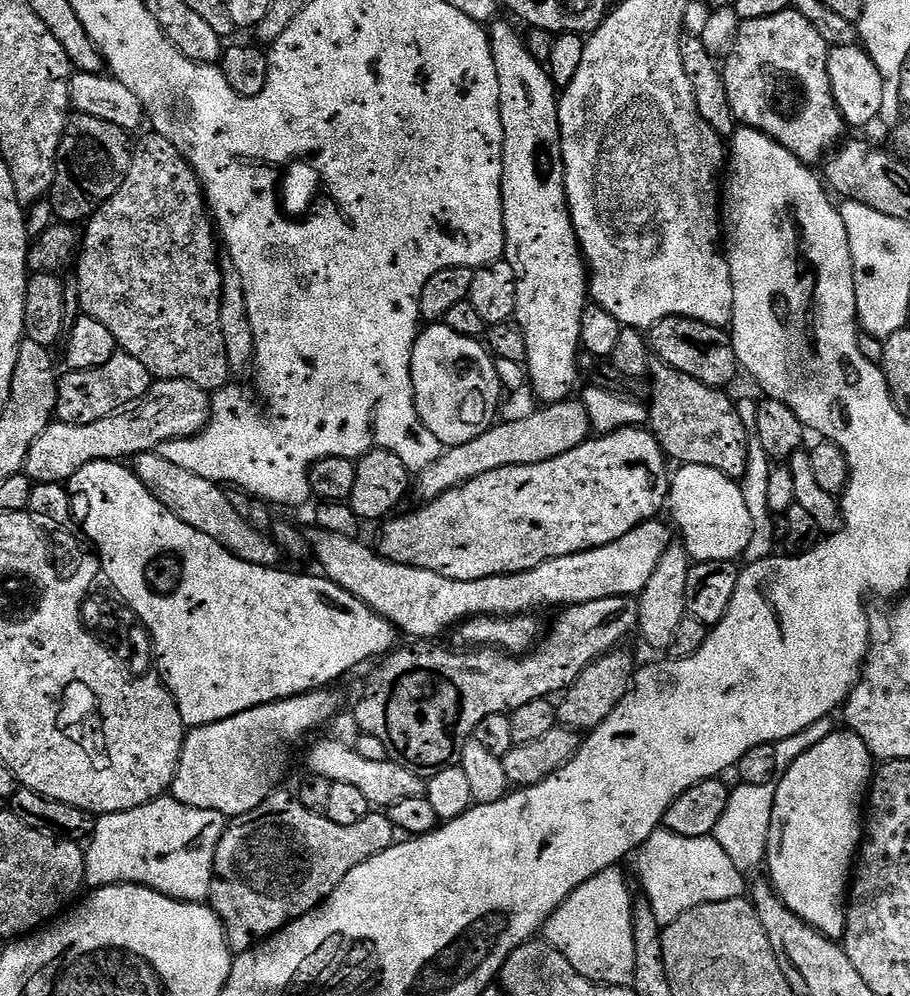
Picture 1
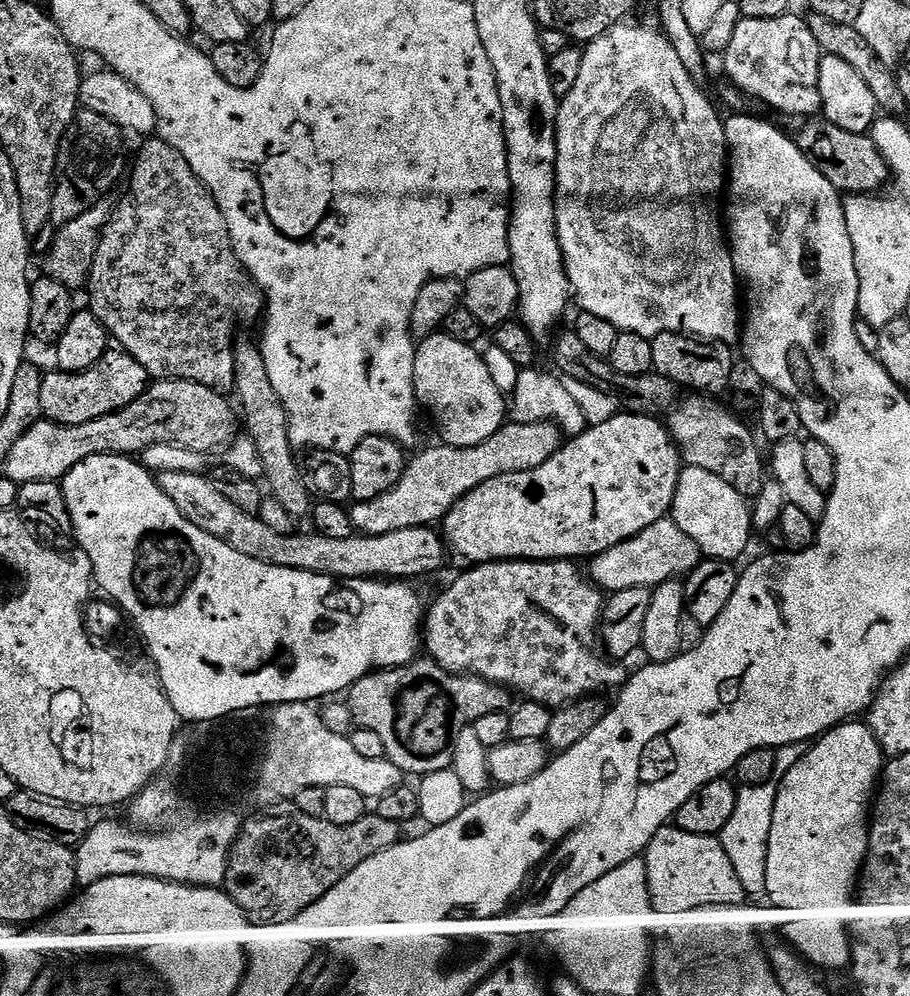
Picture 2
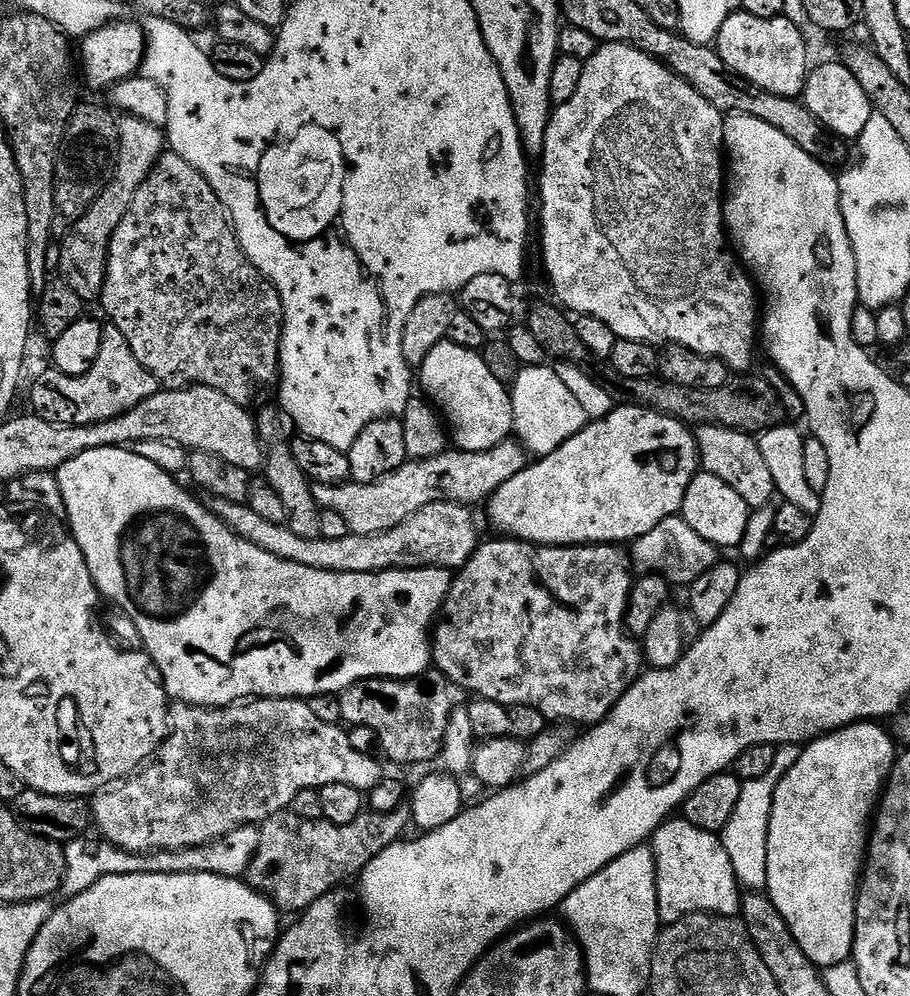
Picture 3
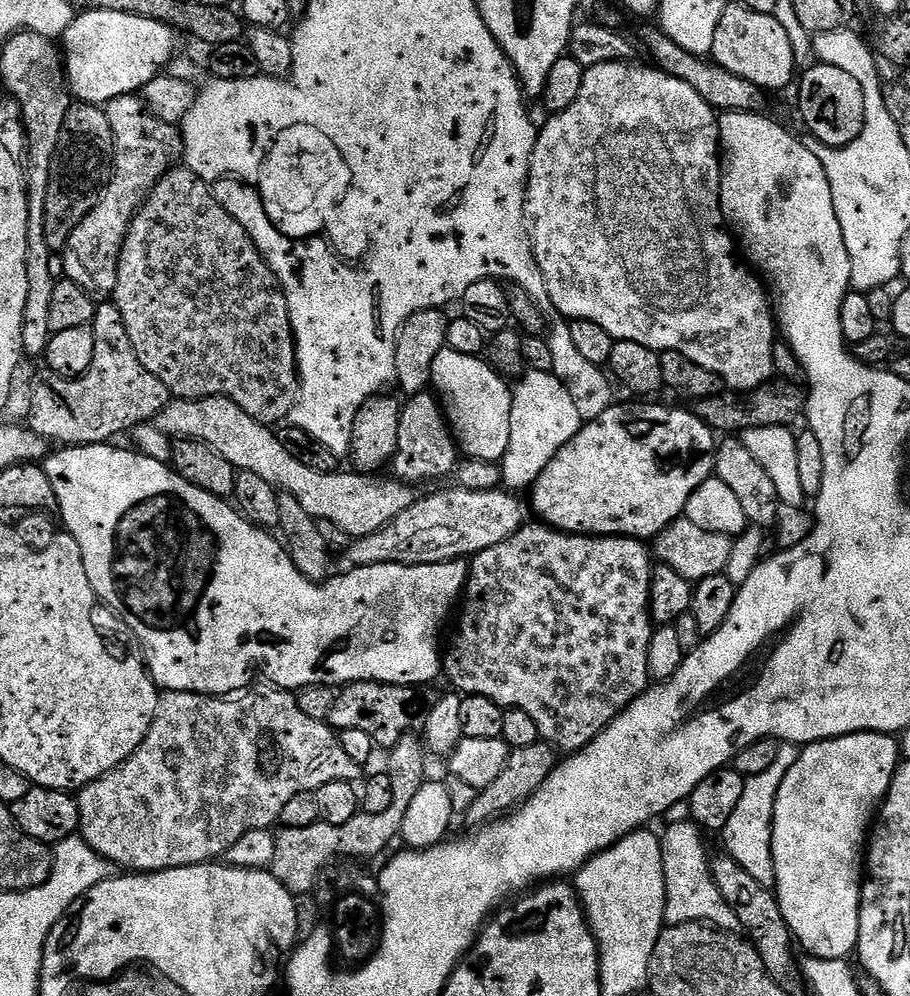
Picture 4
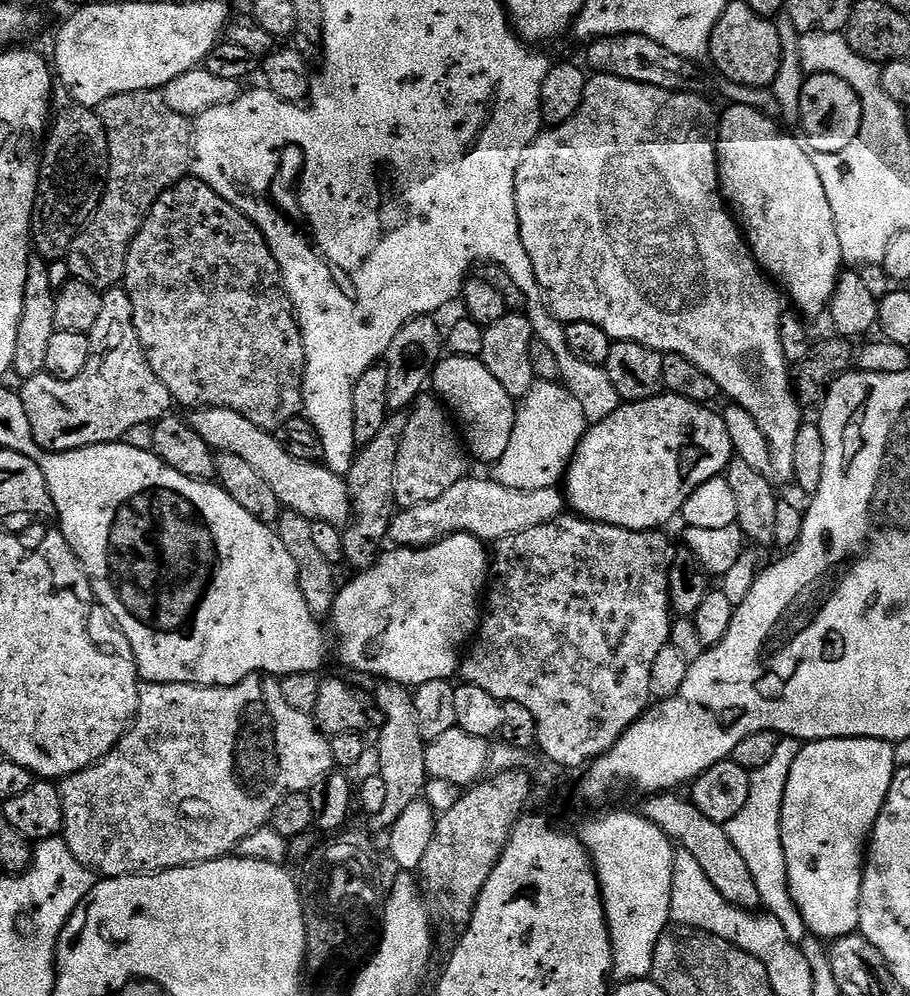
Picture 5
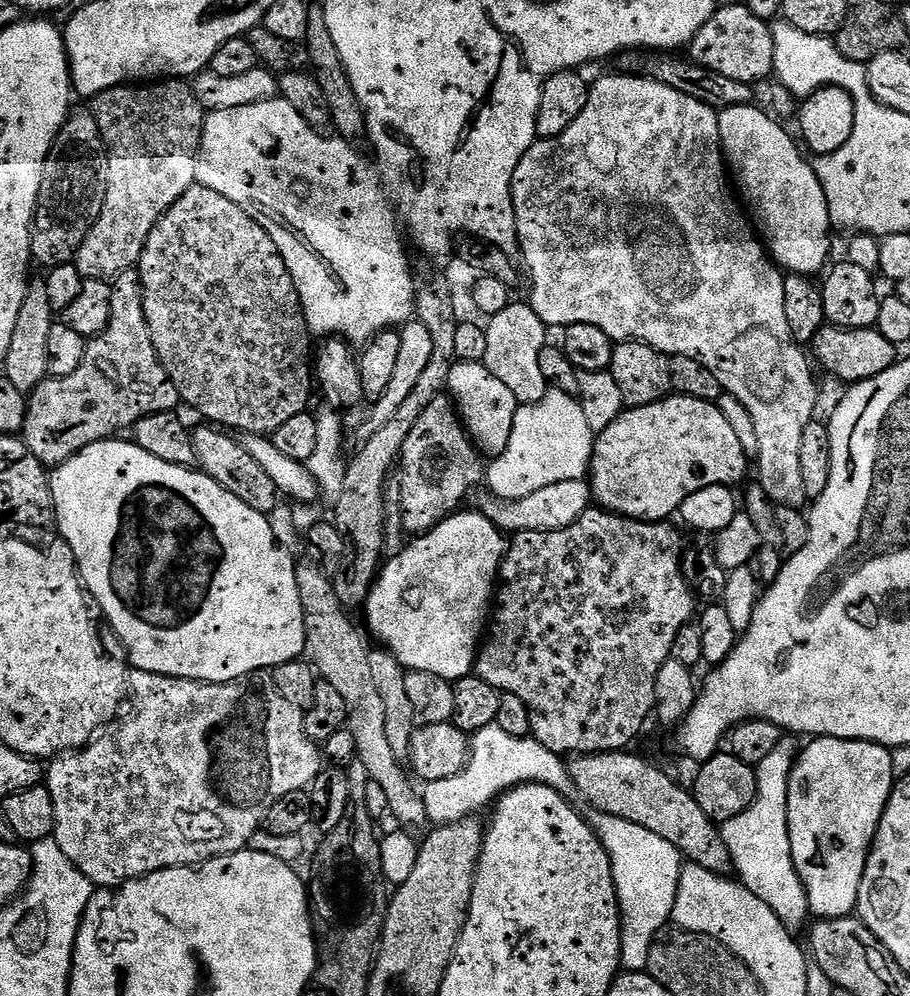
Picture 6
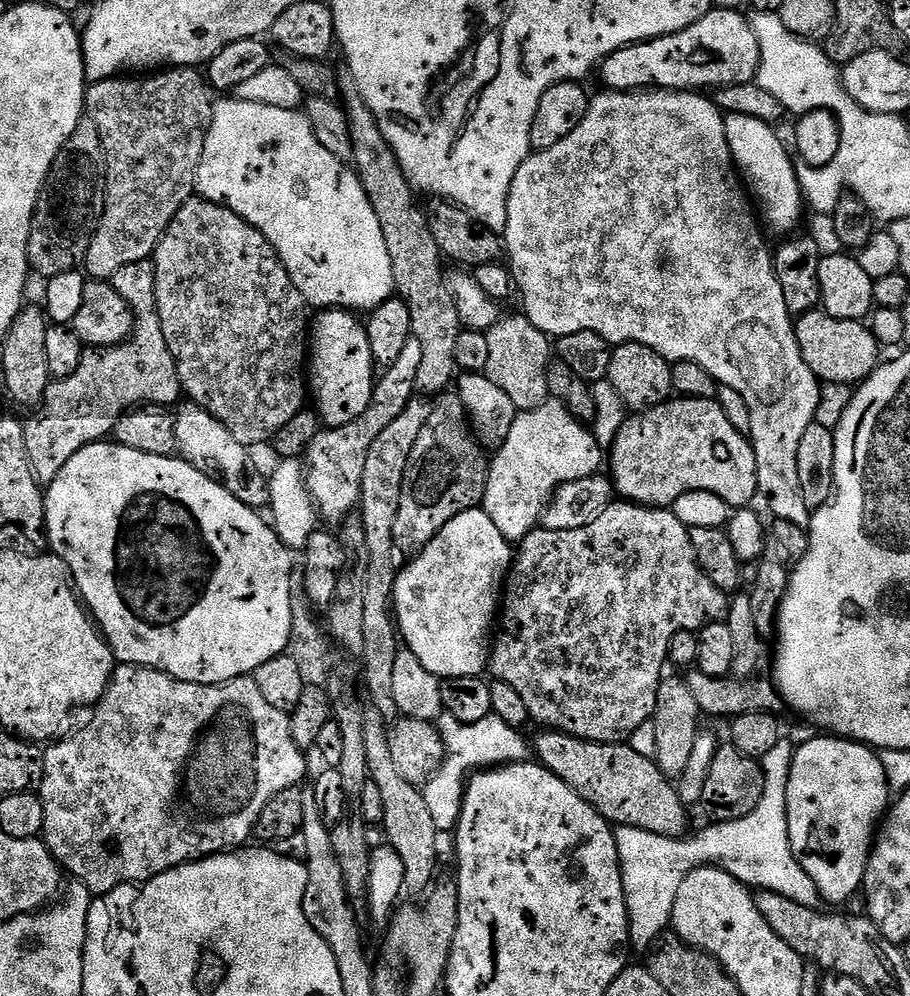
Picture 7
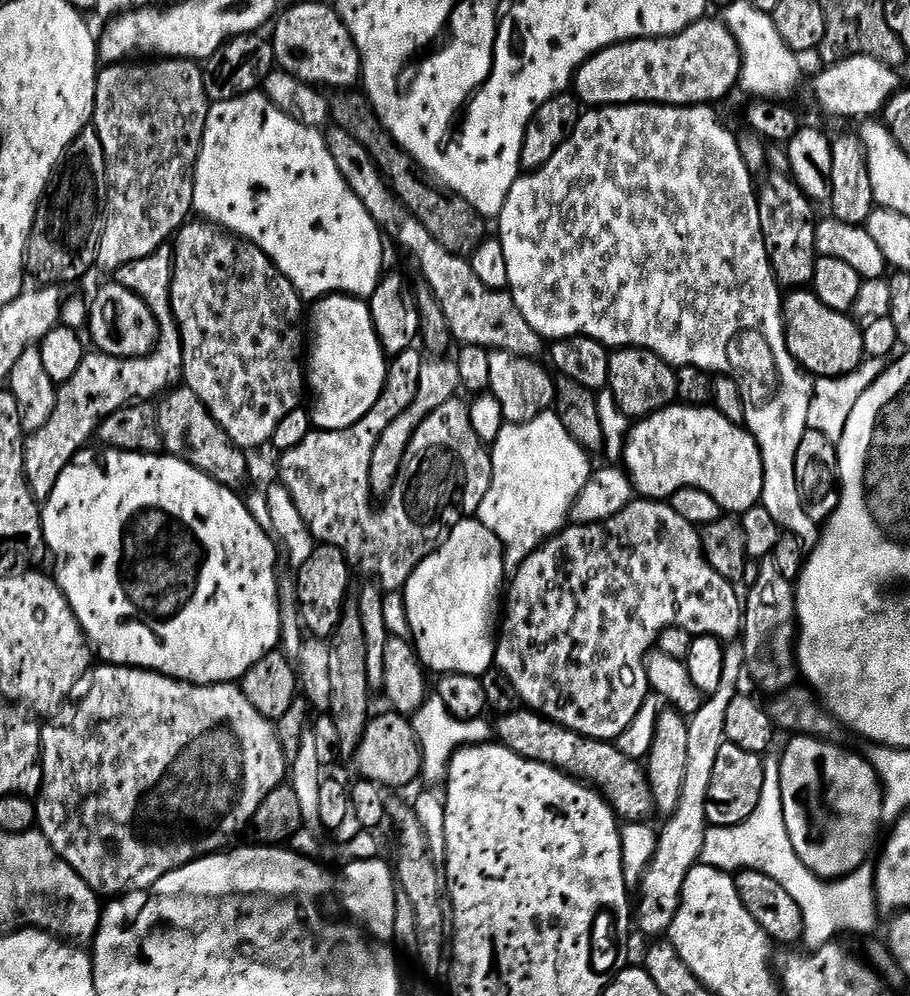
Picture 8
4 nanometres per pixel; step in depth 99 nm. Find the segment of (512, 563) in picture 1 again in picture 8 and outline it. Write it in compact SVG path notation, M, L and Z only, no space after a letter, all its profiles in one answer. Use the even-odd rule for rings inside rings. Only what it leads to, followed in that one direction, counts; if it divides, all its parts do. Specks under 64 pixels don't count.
M673 402L669 404L668 407L652 413L650 416L637 419L635 423L631 425L628 441L624 443L622 464L632 480L633 489L635 489L641 497L649 500L667 501L678 490L682 490L683 488L698 488L706 494L710 494L710 498L714 498L714 502L718 502L721 513L724 514L743 514L749 512L751 508L757 507L757 505L761 503L761 496L763 494L763 466L762 458L760 457L760 448L756 444L756 439L748 433L747 428L730 422L730 418L726 418L714 406L693 408L691 404Z

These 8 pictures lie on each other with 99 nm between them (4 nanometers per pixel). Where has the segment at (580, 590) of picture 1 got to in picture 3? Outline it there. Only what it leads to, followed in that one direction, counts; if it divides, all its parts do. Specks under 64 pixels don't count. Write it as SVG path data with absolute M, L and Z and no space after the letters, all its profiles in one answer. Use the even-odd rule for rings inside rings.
M679 514L658 522L650 534L642 534L642 538L638 538L631 548L630 560L637 573L661 576L673 586L692 584L694 578L702 578L702 574L706 574L706 570L718 562L718 550L706 542L702 534L696 533Z

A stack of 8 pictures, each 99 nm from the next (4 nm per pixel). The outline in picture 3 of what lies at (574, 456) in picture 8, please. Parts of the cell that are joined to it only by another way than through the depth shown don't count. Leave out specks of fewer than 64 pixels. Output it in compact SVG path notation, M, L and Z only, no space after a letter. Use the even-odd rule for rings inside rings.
M544 364L521 367L510 385L510 391L512 430L529 457L549 456L590 423L586 410L582 410L582 405L574 399L574 393L562 383L562 378L558 378L555 367Z

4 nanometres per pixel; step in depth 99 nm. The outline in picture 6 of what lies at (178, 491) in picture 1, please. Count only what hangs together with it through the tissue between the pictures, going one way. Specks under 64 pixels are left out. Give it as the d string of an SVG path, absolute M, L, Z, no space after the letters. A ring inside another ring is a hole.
M582 479L554 482L554 486L545 486L535 494L526 494L526 498L521 500L498 500L491 494L484 494L480 504L479 507L484 516L495 522L496 527L505 533L553 532L578 522L578 518L582 518L584 511L593 507L594 497L591 483L587 479Z

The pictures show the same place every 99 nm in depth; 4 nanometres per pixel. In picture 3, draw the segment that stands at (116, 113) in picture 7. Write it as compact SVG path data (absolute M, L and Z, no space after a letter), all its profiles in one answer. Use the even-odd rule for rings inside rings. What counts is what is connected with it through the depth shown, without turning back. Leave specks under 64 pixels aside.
M127 114L119 117L120 149L116 152L116 168L112 171L112 180L98 194L98 198L74 222L72 227L63 233L64 241L60 244L60 276L59 279L78 298L85 302L99 301L102 286L106 282L106 266L110 238L114 238L114 230L118 230L118 222L122 222L126 210L130 210L130 202L134 202L134 194L138 194L138 186L146 182L150 170L160 161L166 151L166 132L164 128L154 126L150 122L142 122L142 118Z

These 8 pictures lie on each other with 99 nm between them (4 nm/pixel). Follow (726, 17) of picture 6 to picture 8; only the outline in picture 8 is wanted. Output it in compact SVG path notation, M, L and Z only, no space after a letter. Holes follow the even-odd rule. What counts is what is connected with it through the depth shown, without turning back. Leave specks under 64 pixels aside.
M705 18L673 36L643 40L623 40L594 54L576 71L574 92L581 105L589 109L611 108L613 104L674 104L712 106L740 82L740 47L732 31L719 19Z

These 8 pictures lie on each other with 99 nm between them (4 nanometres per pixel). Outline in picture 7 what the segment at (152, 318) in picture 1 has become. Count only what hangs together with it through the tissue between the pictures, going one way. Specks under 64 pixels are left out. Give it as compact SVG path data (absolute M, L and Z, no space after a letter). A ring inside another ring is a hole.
M193 198L185 202L174 214L170 226L158 242L154 253L156 265L156 305L158 318L162 318L162 334L166 334L166 346L176 363L178 378L183 395L189 401L196 403L208 411L238 438L238 442L245 446L252 444L267 445L272 437L294 418L294 414L305 411L306 400L306 361L310 356L310 306L304 300L304 293L294 286L286 266L280 261L280 256L274 250L266 237L250 222L246 222L234 210L224 207L223 203L215 204L203 198Z

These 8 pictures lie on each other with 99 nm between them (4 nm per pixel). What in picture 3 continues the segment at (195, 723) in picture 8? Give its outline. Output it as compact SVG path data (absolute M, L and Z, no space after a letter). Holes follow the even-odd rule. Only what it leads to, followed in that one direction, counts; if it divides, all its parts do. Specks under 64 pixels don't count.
M253 698L247 702L233 704L231 708L199 708L193 704L176 702L170 708L168 737L152 756L152 759L147 764L137 768L119 786L109 786L91 797L92 823L95 831L103 839L127 852L151 854L153 852L177 852L183 848L200 848L203 844L213 844L214 841L221 840L223 836L230 834L230 830L235 828L241 828L247 824L257 826L263 824L271 816L276 816L279 812L285 811L294 796L304 788L318 790L327 784L342 782L346 786L354 786L359 792L365 794L371 792L372 788L378 786L378 782L385 779L386 776L383 766L376 759L375 755L367 756L358 750L354 750L354 746L350 746L348 733L343 727L320 721L310 711L308 703L300 698Z

